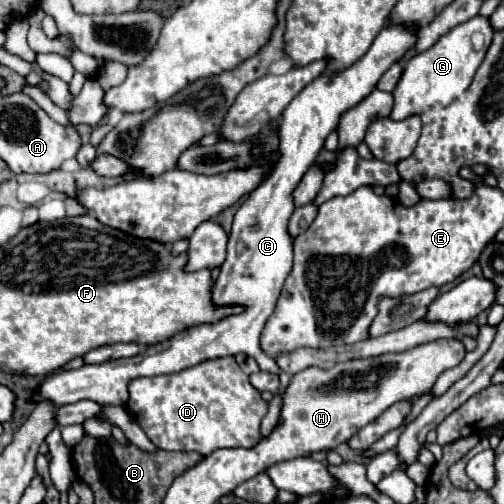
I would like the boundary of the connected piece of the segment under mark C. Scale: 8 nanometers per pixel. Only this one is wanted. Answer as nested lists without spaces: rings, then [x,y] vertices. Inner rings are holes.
[[[388,23],[370,49],[354,61],[350,67],[342,71],[324,71],[318,79],[314,79],[300,95],[292,99],[292,103],[284,109],[280,117],[280,159],[272,167],[270,175],[248,195],[248,199],[240,205],[234,215],[226,261],[220,267],[220,275],[216,279],[216,287],[212,299],[216,305],[246,305],[246,311],[240,315],[226,317],[214,325],[198,325],[178,333],[176,337],[144,347],[140,355],[128,359],[116,359],[102,365],[82,365],[74,371],[60,371],[40,385],[36,401],[50,399],[56,405],[68,405],[82,399],[92,399],[102,405],[126,405],[128,403],[128,383],[138,377],[152,377],[164,373],[184,371],[208,359],[218,359],[226,355],[244,353],[256,359],[262,371],[274,371],[280,375],[280,387],[288,385],[290,375],[284,373],[272,357],[260,351],[258,339],[264,329],[266,319],[276,307],[276,299],[284,285],[284,279],[292,271],[292,243],[294,239],[288,235],[288,219],[296,209],[292,191],[298,187],[304,173],[316,163],[320,149],[324,147],[324,139],[338,129],[340,117],[344,111],[356,107],[366,95],[372,93],[380,77],[390,69],[392,63],[402,61],[402,57],[414,49],[418,39],[418,25],[408,23]]]

